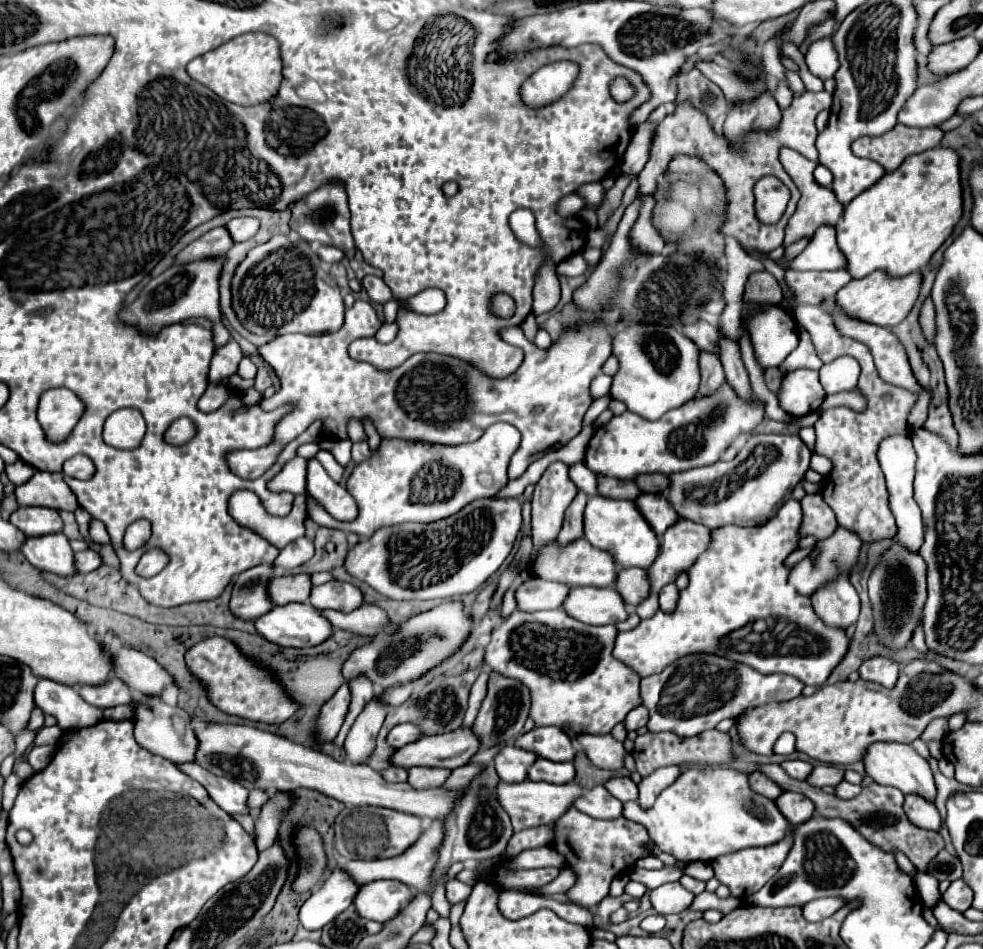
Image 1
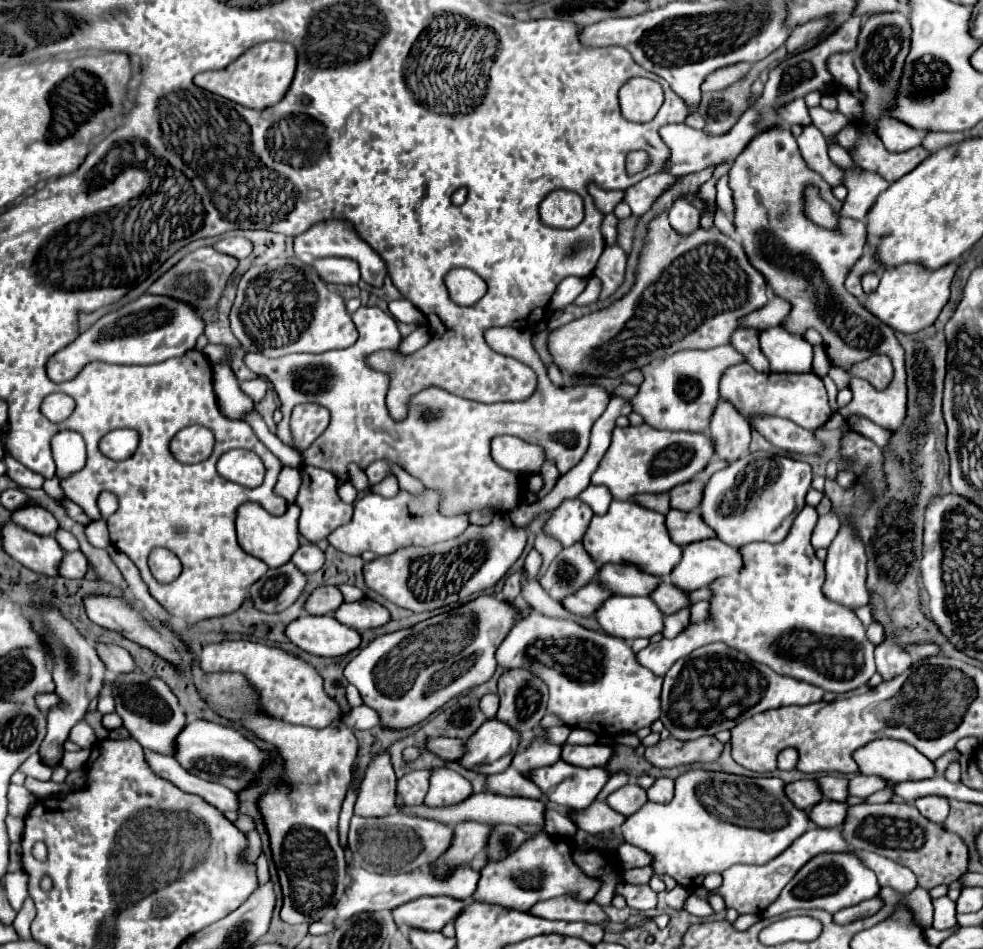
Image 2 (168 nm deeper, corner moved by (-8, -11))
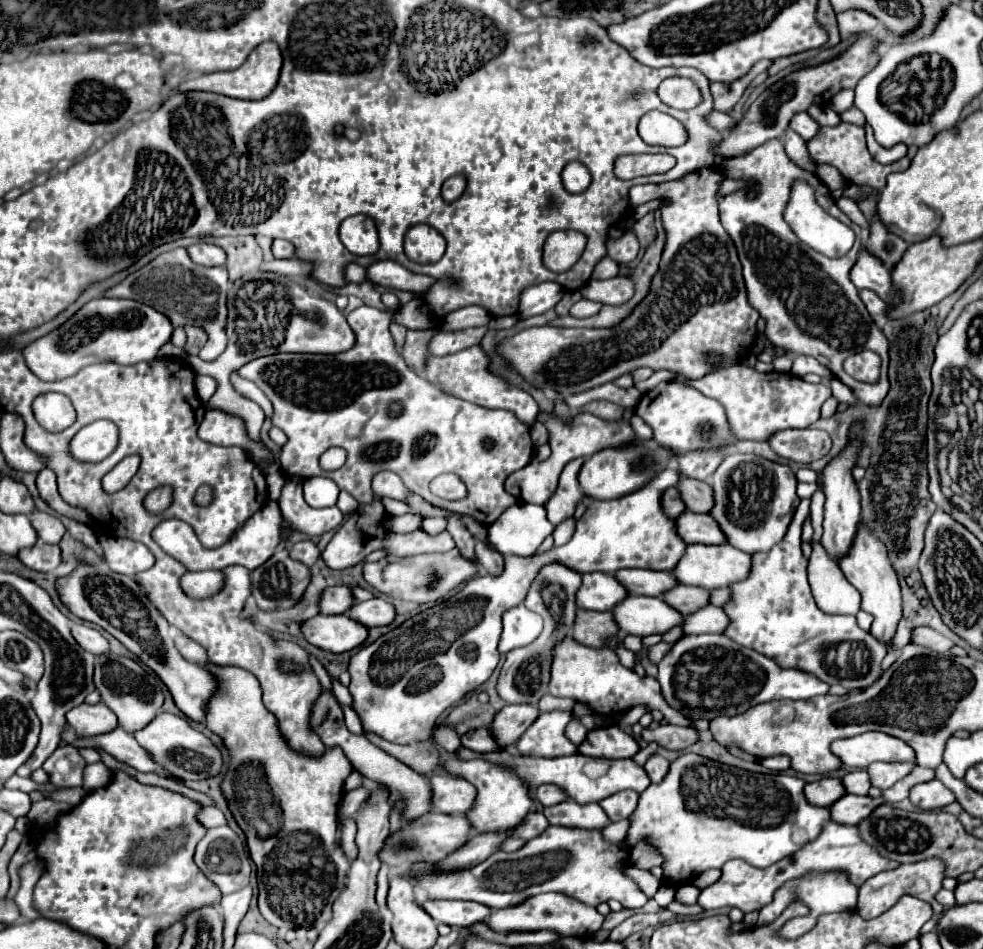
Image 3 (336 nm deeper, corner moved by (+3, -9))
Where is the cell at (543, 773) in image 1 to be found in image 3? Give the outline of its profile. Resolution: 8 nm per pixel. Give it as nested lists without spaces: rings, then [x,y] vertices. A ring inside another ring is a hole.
[[[460,746],[456,751],[457,755],[462,760],[472,760],[485,758],[503,766],[511,766],[517,774],[521,774],[521,778],[525,780],[525,784],[535,790],[541,784],[555,784],[559,788],[563,788],[575,802],[579,804],[587,804],[587,802],[599,802],[601,798],[607,798],[615,792],[621,790],[635,790],[635,792],[643,792],[651,780],[645,772],[643,766],[639,766],[635,760],[627,758],[627,760],[605,760],[605,758],[597,758],[599,770],[597,770],[597,778],[589,778],[585,774],[585,766],[593,760],[589,756],[583,754],[573,754],[573,756],[559,756],[559,758],[535,758],[535,756],[527,756],[527,758],[519,758],[515,756],[511,750],[490,753],[476,753],[463,746]]]

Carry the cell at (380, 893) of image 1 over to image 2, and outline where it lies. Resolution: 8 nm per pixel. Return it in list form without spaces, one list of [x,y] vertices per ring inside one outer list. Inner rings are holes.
[[[424,896],[392,910],[396,926],[442,930],[462,910],[464,902],[450,896]]]

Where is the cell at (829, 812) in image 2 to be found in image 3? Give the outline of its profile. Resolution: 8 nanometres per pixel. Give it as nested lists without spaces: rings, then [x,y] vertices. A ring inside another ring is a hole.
[[[847,794],[841,800],[837,800],[831,808],[831,816],[833,822],[839,824],[851,824],[855,826],[857,822],[869,818],[869,814],[875,810],[875,806],[885,804],[883,798],[871,798],[871,796],[855,796],[855,794]]]

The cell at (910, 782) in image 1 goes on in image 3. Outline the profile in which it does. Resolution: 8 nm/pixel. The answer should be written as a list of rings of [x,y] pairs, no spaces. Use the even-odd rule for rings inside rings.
[[[865,732],[853,738],[839,738],[831,752],[851,768],[867,768],[871,762],[913,762],[915,752],[903,740],[885,732]]]

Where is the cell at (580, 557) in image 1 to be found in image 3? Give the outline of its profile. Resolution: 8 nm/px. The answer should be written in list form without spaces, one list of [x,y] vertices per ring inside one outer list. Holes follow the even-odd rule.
[[[619,570],[615,576],[631,594],[641,594],[641,596],[663,596],[667,590],[677,586],[677,578],[673,572]]]

